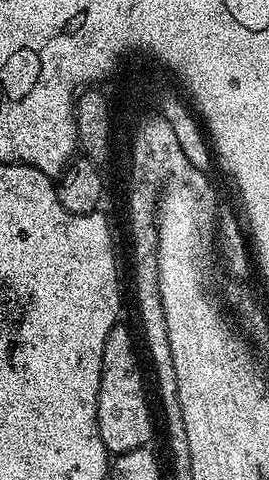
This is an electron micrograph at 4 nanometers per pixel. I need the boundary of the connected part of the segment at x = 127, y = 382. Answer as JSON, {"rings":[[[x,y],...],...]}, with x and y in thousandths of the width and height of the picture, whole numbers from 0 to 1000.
{"rings":[[[461,679],[420,683],[383,721],[383,771],[361,823],[361,900],[409,946],[535,933],[569,908],[569,875],[554,869],[554,842],[539,835],[539,800],[524,794],[494,700]]]}

